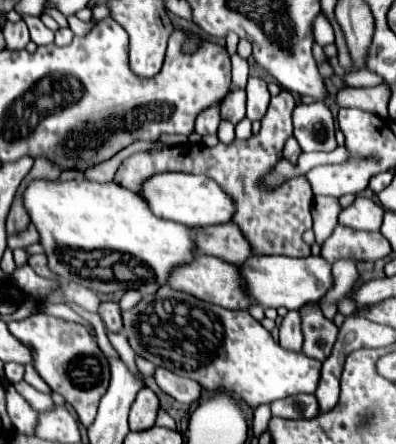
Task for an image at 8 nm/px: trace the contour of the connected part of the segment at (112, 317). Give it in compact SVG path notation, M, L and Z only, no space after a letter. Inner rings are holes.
M100 303L100 317L108 331L112 333L122 331L122 311L118 303Z

